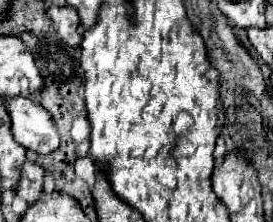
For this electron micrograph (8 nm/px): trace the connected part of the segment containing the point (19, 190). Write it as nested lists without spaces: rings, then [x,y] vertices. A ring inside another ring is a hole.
[[[24,162],[22,166],[22,178],[16,186],[16,194],[22,196],[28,204],[36,202],[42,194],[42,184],[44,184],[44,170],[36,162]]]

